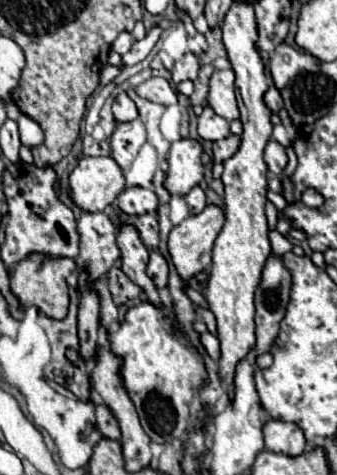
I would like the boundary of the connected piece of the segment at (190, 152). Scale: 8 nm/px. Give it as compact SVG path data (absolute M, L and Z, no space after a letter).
M181 138L171 144L167 154L169 174L165 186L171 194L187 194L195 184L203 180L203 146L199 140Z

